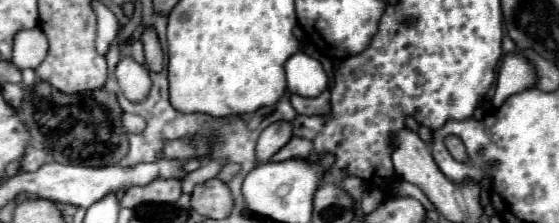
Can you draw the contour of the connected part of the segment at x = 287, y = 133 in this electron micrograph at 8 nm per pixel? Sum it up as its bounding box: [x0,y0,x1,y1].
[257,120,293,162]

